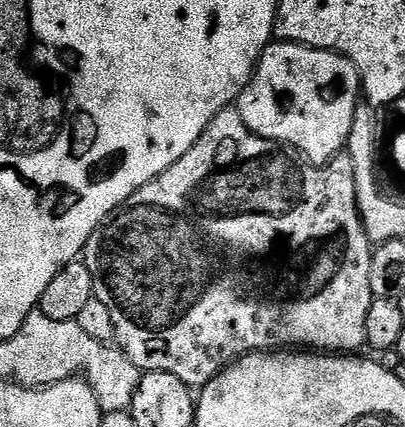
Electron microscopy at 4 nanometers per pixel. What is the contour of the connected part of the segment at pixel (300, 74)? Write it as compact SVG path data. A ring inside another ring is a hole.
M271 42L236 107L257 136L296 148L309 163L325 166L349 145L363 92L357 66L339 52Z

